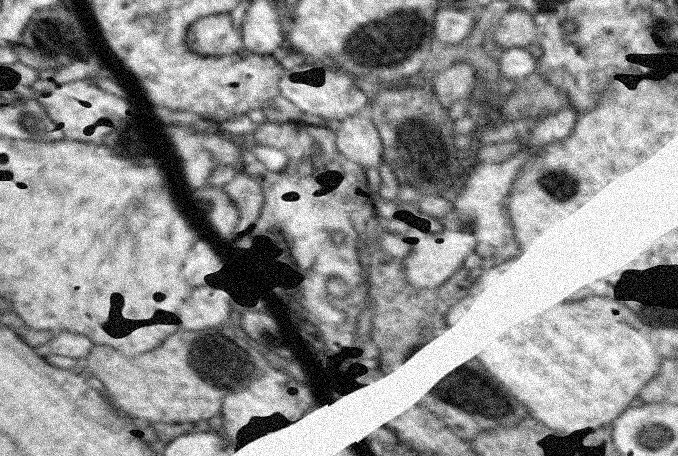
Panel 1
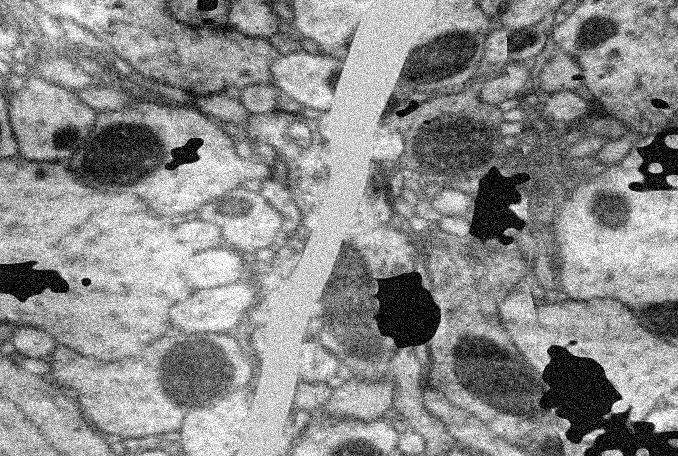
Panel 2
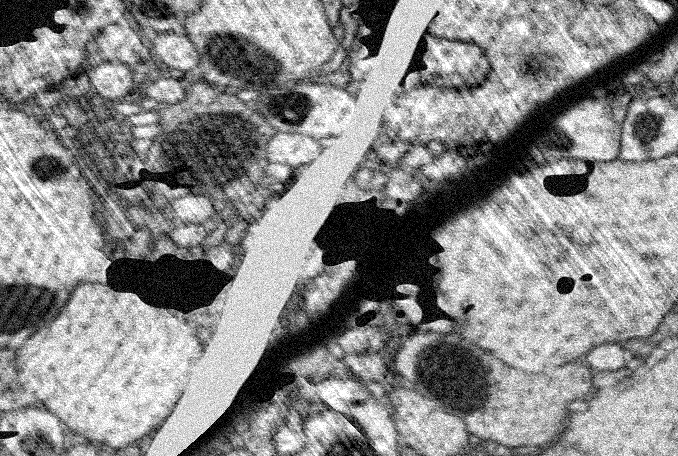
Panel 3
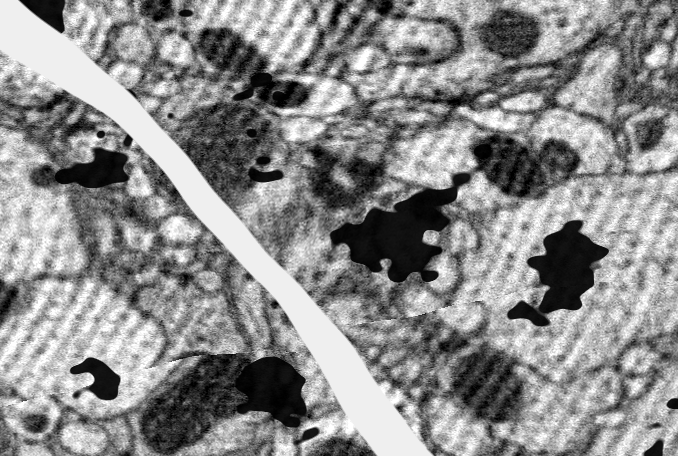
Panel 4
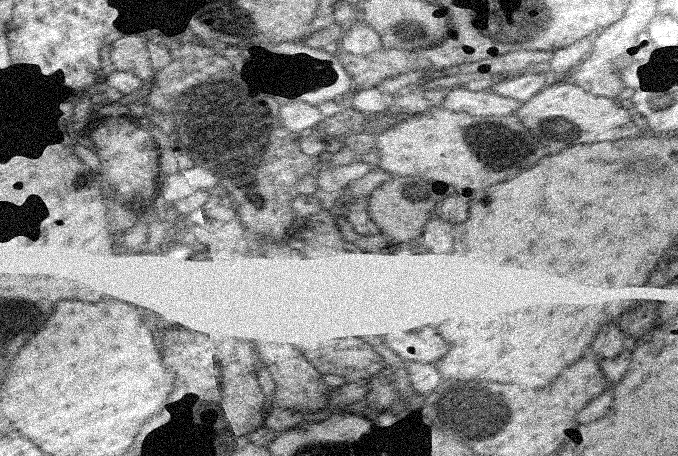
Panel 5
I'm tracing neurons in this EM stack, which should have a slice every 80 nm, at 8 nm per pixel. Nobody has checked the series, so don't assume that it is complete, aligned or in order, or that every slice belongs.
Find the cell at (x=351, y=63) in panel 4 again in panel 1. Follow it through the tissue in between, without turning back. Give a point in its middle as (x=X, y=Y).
(x=261, y=33)

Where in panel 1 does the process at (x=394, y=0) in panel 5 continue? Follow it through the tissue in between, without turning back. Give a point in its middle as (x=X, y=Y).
(x=212, y=35)

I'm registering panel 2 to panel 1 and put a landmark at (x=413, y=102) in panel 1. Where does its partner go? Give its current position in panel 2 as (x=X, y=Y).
(x=449, y=108)

